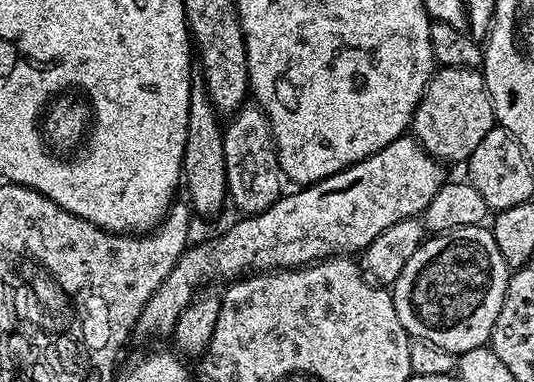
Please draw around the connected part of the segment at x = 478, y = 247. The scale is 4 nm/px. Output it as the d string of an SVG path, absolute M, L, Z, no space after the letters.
M458 225L447 233L429 236L420 244L418 251L410 255L406 267L402 267L402 275L398 275L398 279L390 285L394 311L398 311L398 319L409 338L429 341L457 355L482 349L491 342L492 328L498 319L498 311L502 311L508 290L509 276L508 264L502 259L502 251L498 251L498 243L494 243L491 228Z

